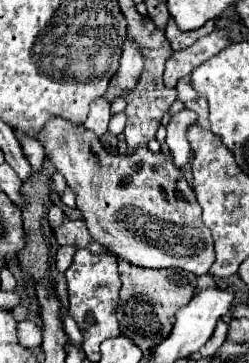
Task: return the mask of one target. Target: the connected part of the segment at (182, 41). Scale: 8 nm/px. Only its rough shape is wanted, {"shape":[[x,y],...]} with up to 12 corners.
{"shape":[[170,19],[166,37],[176,51],[190,47],[200,37],[212,33],[214,21],[202,29],[180,31]]}

